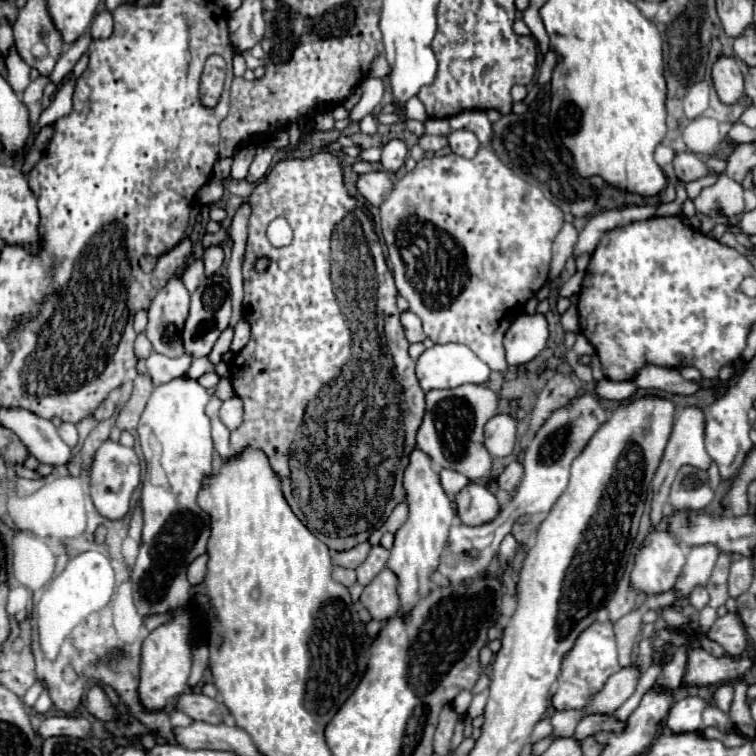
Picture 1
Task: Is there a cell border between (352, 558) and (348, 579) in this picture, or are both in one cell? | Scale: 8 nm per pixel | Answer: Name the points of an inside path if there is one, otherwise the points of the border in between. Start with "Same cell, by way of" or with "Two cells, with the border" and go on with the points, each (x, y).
Two cells, with the border (334, 565), (343, 566), (343, 568), (355, 569)

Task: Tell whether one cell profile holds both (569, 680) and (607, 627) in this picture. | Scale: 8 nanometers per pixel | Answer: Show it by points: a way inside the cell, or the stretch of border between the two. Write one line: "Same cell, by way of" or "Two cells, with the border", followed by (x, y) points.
Same cell, by way of (568, 675), (591, 630)

